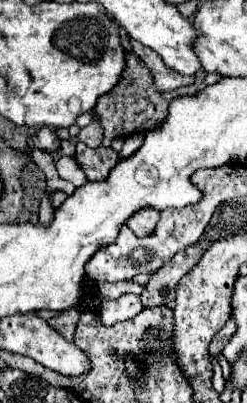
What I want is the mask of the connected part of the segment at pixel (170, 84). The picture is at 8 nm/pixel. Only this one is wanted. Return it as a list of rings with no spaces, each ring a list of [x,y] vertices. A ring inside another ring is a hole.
[[[130,39],[130,43],[132,43],[134,53],[136,53],[136,55],[148,65],[148,69],[152,71],[154,85],[156,85],[156,89],[158,89],[160,93],[164,93],[164,91],[174,91],[174,89],[178,89],[178,87],[186,87],[186,85],[192,85],[192,83],[194,83],[196,77],[184,77],[184,75],[176,73],[174,69],[166,67],[164,61],[160,59],[160,55],[154,53],[152,49],[148,49],[148,47],[144,47],[142,43],[132,41],[132,39]]]

